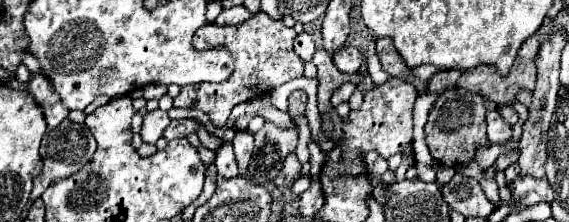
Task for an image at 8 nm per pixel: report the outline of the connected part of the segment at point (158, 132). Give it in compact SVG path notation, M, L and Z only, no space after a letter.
M153 110L153 112L147 112L145 114L145 120L143 120L143 128L141 128L141 138L147 142L147 144L155 144L161 136L163 136L163 130L169 126L169 116L167 112L163 110Z

